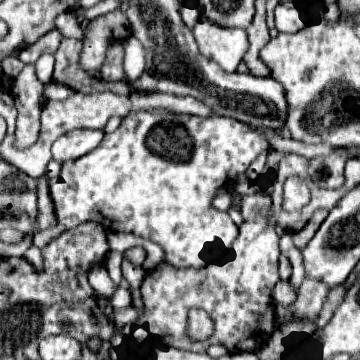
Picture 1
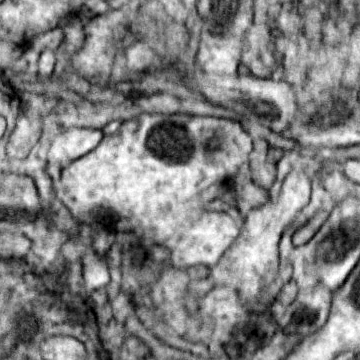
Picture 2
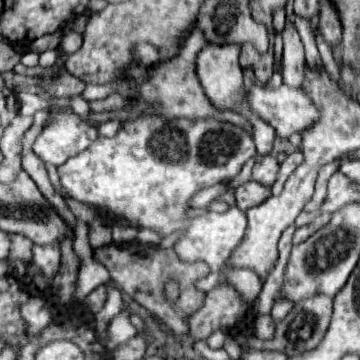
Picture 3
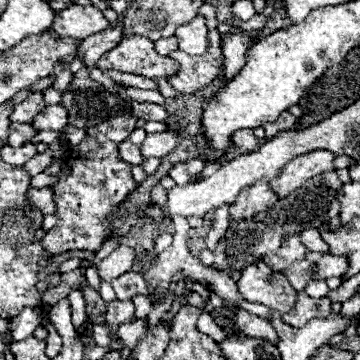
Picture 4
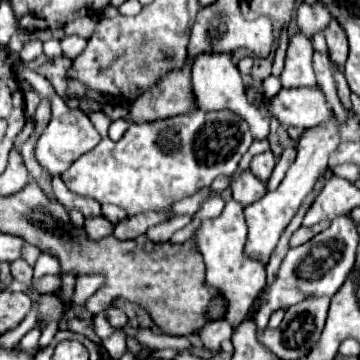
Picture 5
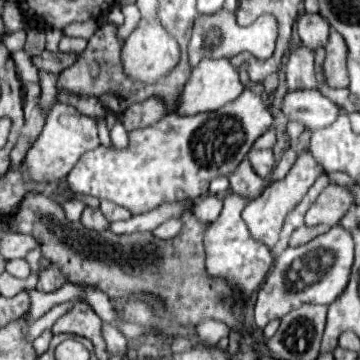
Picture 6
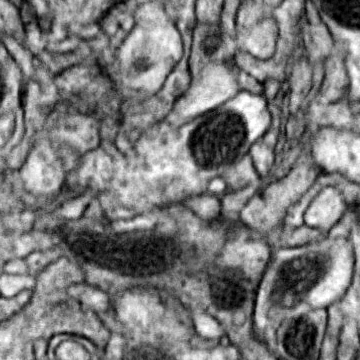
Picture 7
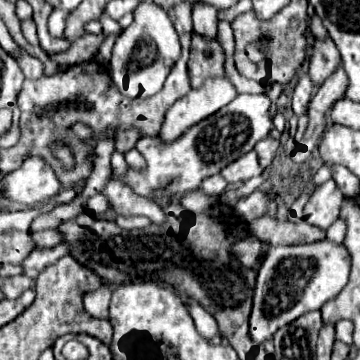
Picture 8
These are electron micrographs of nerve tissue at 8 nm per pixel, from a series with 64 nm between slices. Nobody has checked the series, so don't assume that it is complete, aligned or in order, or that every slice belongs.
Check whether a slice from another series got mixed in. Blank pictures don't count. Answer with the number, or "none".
4

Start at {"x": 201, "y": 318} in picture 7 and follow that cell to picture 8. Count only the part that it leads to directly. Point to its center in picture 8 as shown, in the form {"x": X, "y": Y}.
{"x": 207, "y": 325}

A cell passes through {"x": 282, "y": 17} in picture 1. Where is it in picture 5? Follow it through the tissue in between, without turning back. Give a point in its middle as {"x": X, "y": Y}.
{"x": 298, "y": 73}

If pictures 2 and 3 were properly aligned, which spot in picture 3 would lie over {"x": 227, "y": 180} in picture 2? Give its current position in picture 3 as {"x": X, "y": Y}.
{"x": 229, "y": 182}

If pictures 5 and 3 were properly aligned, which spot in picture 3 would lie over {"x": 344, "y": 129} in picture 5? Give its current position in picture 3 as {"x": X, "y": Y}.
{"x": 348, "y": 134}

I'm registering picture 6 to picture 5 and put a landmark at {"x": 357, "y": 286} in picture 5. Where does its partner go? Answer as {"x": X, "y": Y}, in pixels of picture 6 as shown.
{"x": 357, "y": 286}

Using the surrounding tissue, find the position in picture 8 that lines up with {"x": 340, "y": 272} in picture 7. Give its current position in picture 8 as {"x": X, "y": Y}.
{"x": 336, "y": 271}

